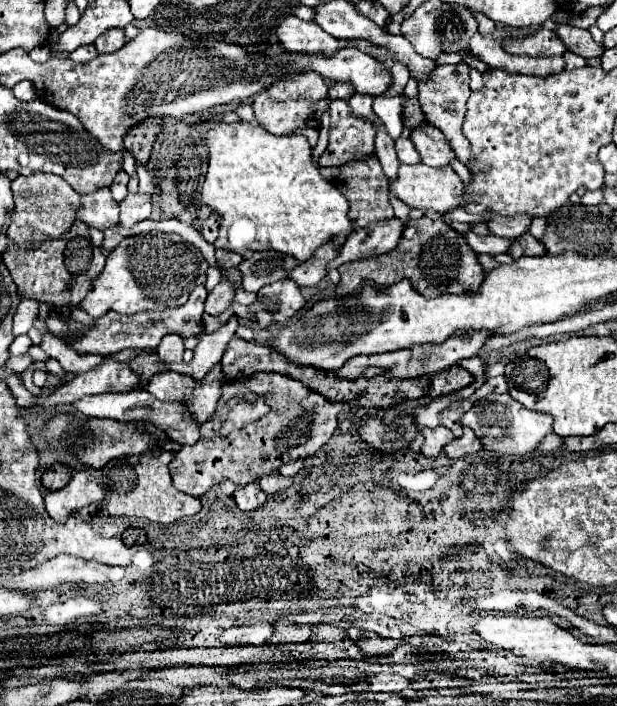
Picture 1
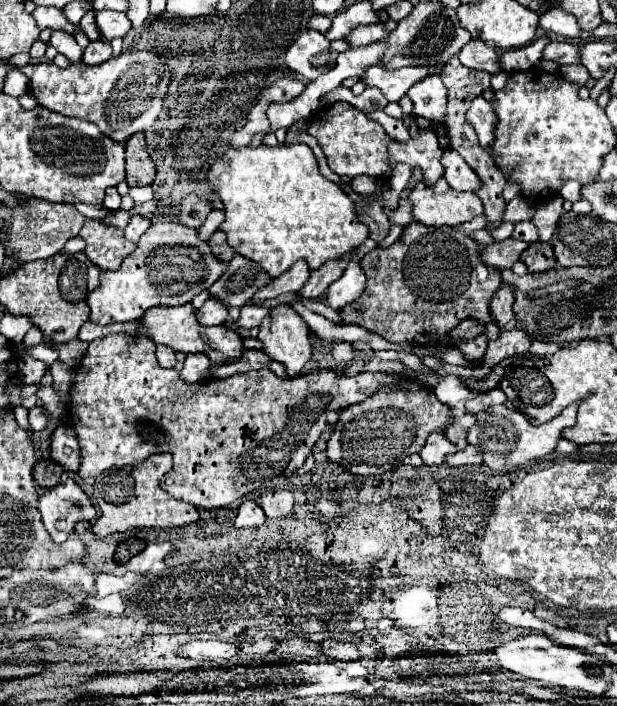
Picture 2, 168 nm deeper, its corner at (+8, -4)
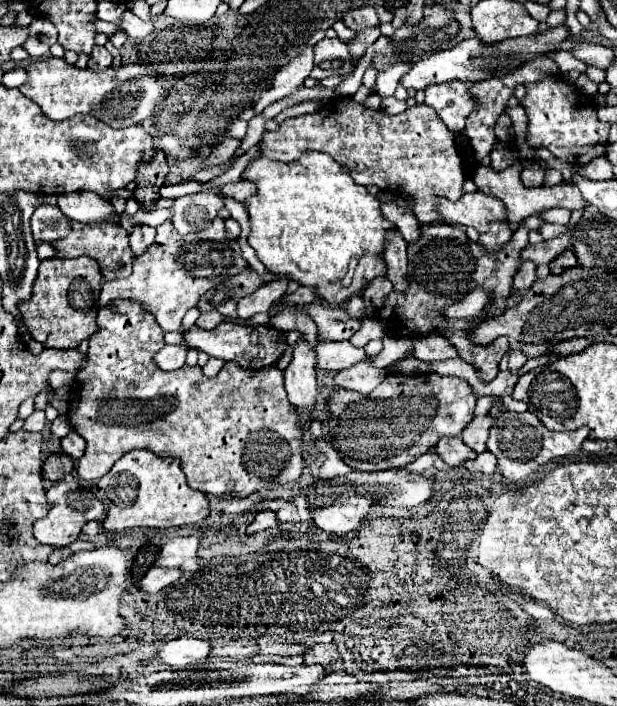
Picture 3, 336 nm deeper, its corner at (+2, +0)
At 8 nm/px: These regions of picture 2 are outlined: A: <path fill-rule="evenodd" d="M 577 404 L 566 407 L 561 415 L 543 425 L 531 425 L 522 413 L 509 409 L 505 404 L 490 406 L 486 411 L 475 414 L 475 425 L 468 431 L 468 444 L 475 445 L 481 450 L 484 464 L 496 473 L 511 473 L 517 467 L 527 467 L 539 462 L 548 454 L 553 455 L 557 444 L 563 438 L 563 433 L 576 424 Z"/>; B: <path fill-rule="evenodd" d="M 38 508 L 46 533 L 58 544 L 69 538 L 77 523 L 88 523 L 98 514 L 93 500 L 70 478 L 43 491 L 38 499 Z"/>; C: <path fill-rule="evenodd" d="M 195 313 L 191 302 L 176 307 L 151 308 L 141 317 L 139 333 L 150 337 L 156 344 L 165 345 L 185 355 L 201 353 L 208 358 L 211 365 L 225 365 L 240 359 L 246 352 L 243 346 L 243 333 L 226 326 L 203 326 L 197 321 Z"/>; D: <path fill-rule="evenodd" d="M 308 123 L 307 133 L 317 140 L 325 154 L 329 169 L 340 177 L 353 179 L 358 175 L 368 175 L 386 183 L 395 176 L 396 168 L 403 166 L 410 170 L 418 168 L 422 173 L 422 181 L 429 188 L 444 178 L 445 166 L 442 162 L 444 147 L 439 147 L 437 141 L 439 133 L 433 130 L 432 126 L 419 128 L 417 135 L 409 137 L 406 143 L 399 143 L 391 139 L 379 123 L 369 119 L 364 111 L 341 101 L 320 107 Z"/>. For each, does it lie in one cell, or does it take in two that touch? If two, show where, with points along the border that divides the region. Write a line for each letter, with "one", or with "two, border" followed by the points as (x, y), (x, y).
A: one
B: one
C: one
D: one

